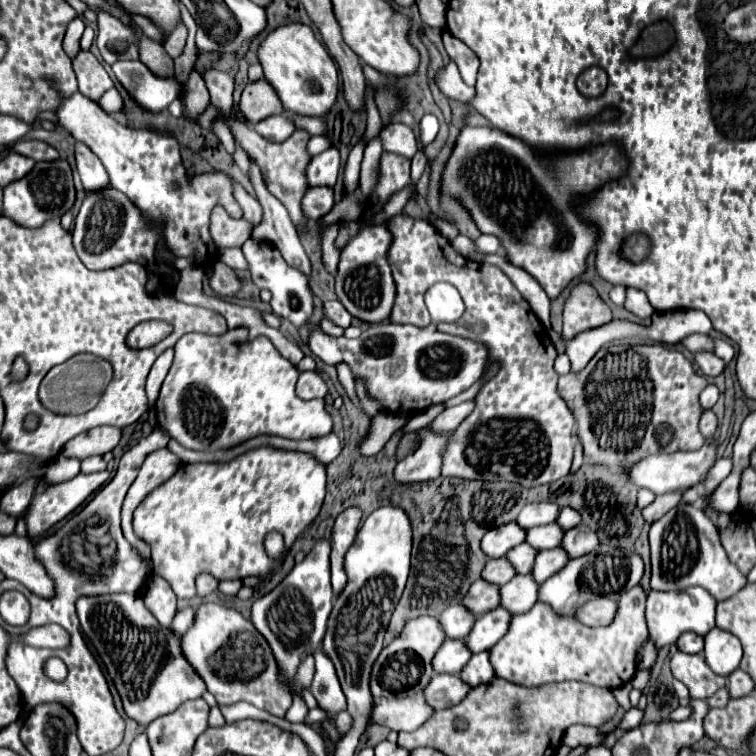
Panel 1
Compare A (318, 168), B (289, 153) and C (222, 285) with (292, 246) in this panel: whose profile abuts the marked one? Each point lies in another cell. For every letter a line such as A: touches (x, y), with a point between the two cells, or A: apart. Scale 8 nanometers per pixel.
A: apart
B: touches (272, 193)
C: apart

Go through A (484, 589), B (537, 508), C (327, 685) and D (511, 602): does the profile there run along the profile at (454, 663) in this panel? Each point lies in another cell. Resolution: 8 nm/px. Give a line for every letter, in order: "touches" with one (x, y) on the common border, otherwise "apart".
A: apart
B: apart
C: apart
D: apart

